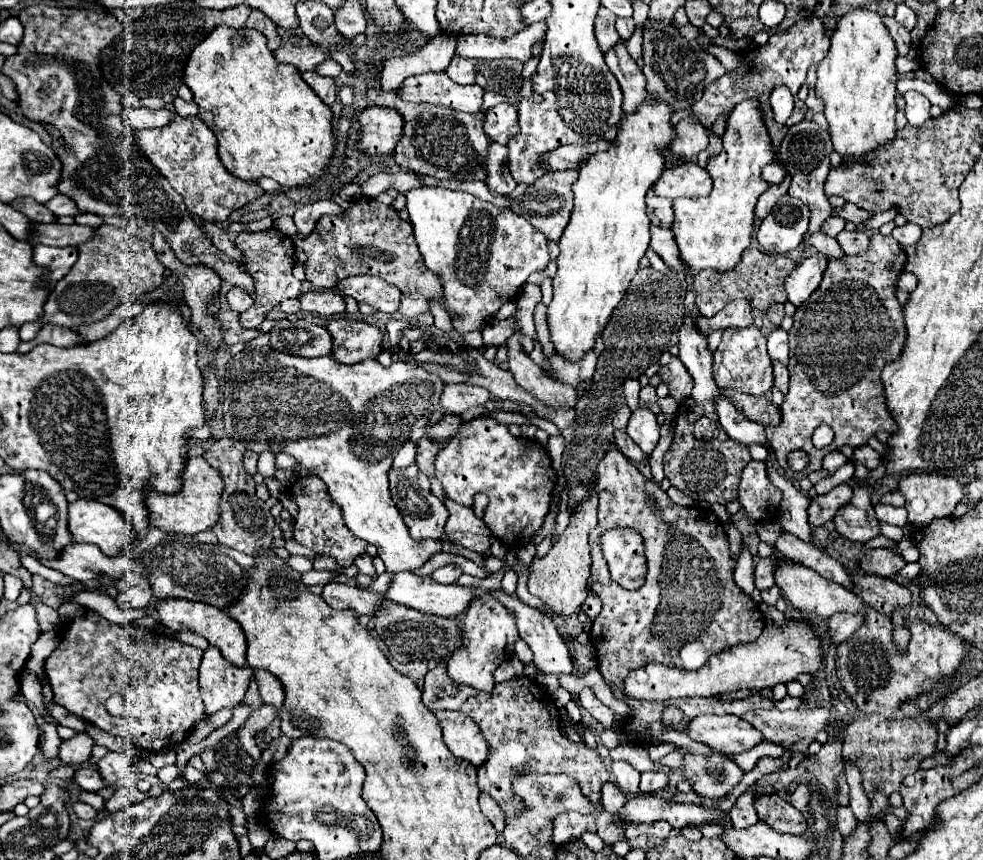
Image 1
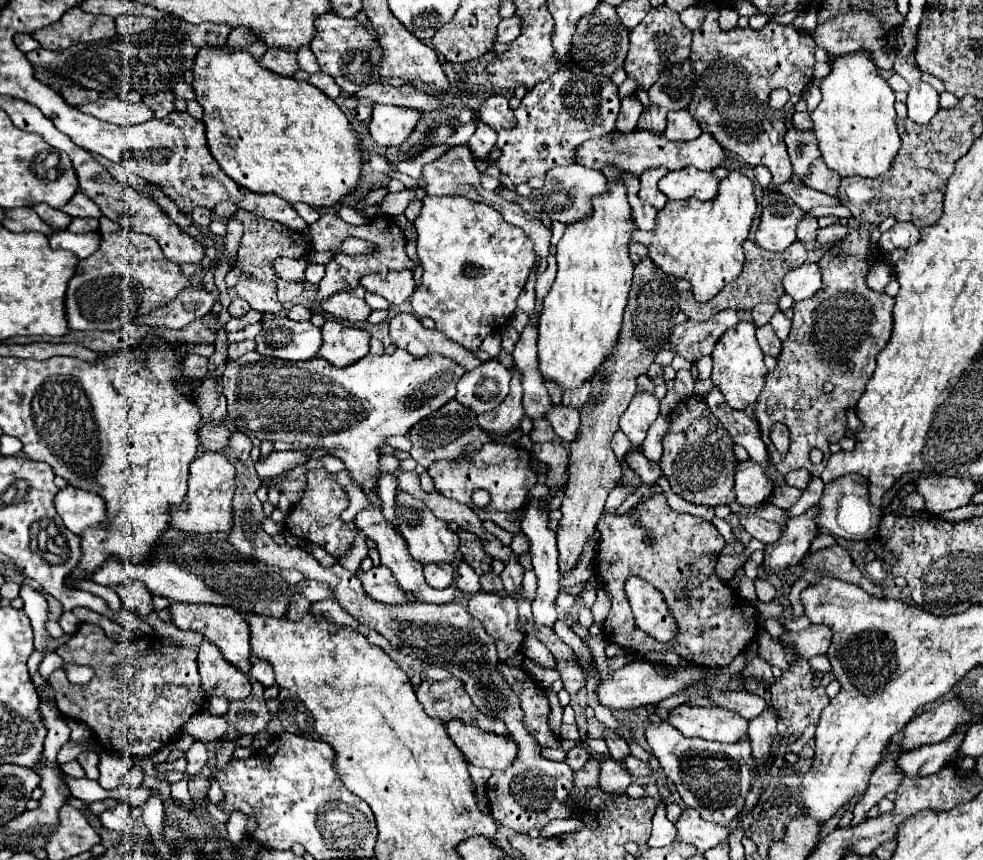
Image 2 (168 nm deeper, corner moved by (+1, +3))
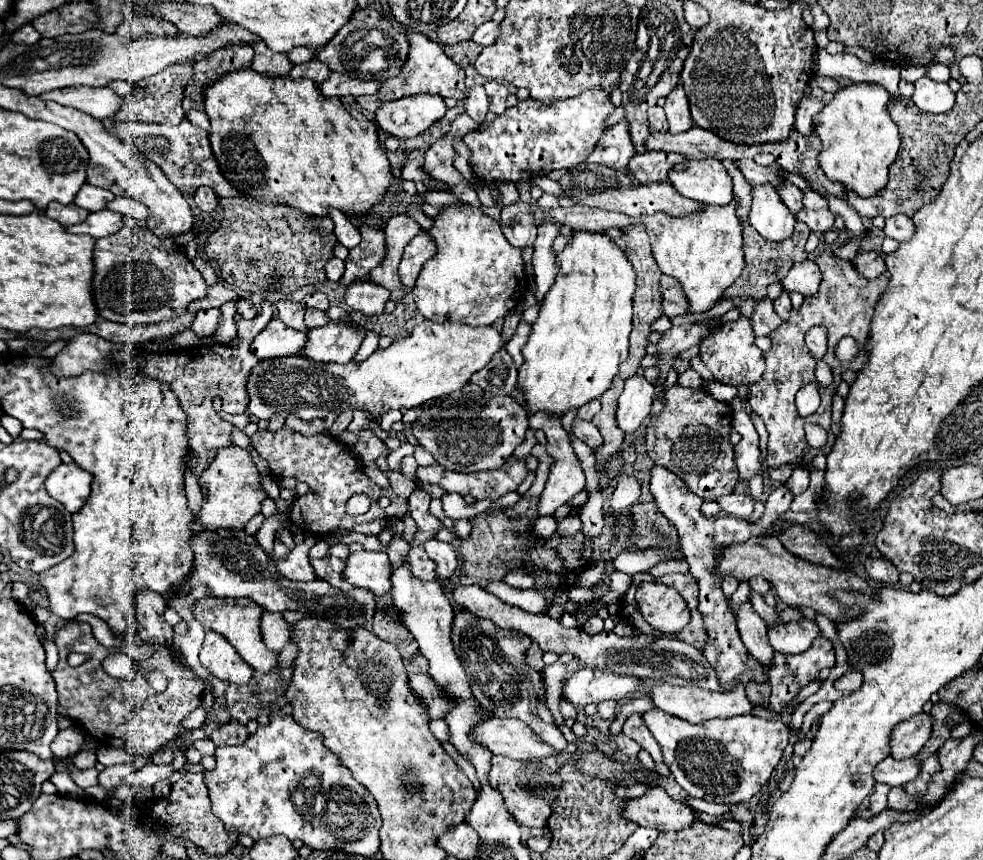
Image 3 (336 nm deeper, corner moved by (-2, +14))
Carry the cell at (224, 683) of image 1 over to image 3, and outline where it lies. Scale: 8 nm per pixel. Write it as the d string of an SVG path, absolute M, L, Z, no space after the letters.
M207 632L199 654L203 668L219 680L231 684L247 684L253 676L251 666L237 654L237 650L217 632Z

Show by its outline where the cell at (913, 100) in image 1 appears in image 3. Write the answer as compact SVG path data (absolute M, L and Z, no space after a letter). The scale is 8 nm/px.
M925 76L915 82L915 92L913 92L911 100L923 112L941 114L941 112L947 112L953 108L955 94L947 86L947 82L935 82Z

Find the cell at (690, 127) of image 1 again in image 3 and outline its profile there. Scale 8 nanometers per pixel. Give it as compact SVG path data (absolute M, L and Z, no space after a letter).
M677 86L677 88L673 88L673 92L669 92L669 96L665 98L663 110L667 114L667 122L669 122L669 132L671 134L685 132L685 130L689 130L693 126L683 86Z

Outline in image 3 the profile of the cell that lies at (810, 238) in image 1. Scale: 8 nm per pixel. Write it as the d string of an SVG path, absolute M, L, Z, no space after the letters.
M785 182L779 186L779 196L781 200L787 204L787 208L791 212L797 212L803 208L803 202L801 202L801 190L797 186L793 186L791 182Z

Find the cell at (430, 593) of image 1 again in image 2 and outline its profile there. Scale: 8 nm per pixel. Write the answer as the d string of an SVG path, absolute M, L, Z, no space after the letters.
M380 565L380 567L372 567L370 571L364 571L358 575L364 591L368 591L368 595L372 595L372 599L380 601L380 603L408 603L414 597L408 595L406 591L400 589L400 585L396 583L396 577L392 575L392 571L388 571L388 567Z

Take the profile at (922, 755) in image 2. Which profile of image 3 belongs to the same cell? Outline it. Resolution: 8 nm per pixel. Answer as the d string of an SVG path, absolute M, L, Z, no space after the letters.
M885 758L875 766L875 780L881 784L889 784L889 786L905 786L907 782L915 780L919 772L919 764L915 758L907 758L907 760L893 760L893 758Z

